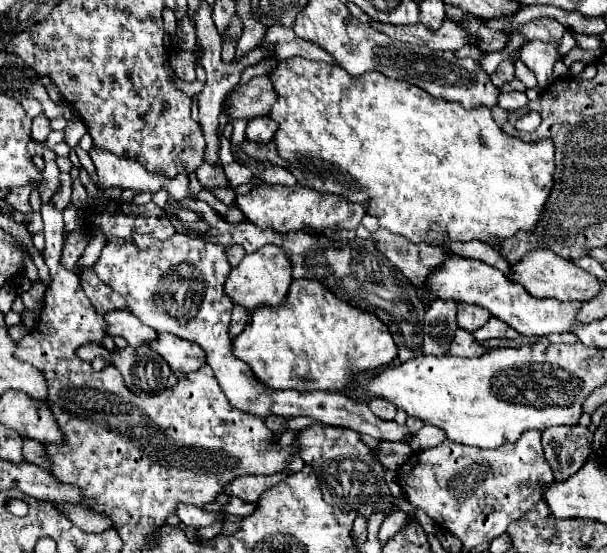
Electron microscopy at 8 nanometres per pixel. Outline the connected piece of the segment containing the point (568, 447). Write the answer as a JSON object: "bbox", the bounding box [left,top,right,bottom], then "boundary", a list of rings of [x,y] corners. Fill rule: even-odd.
{"bbox":[543,426,591,480],"boundary":[[[557,426],[543,432],[545,458],[553,468],[555,480],[571,478],[591,450],[591,434],[585,426]]]}

